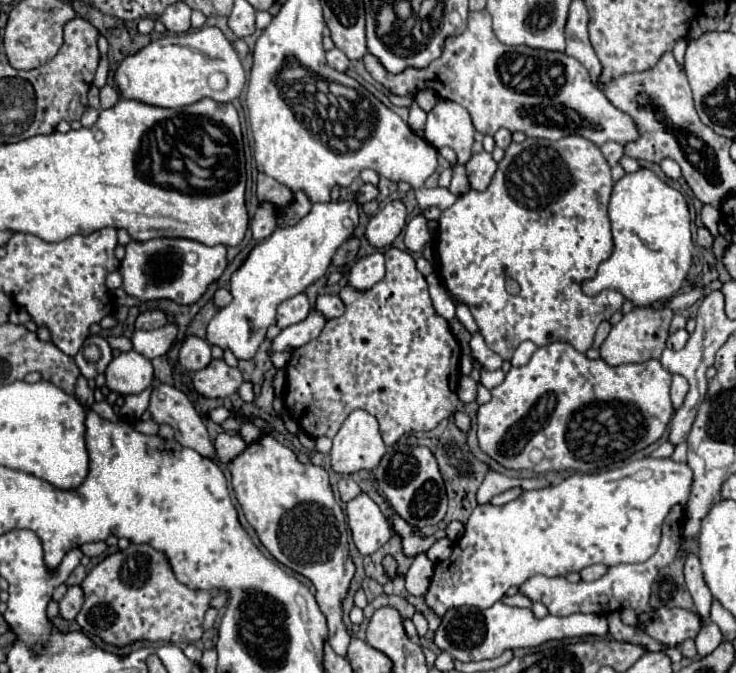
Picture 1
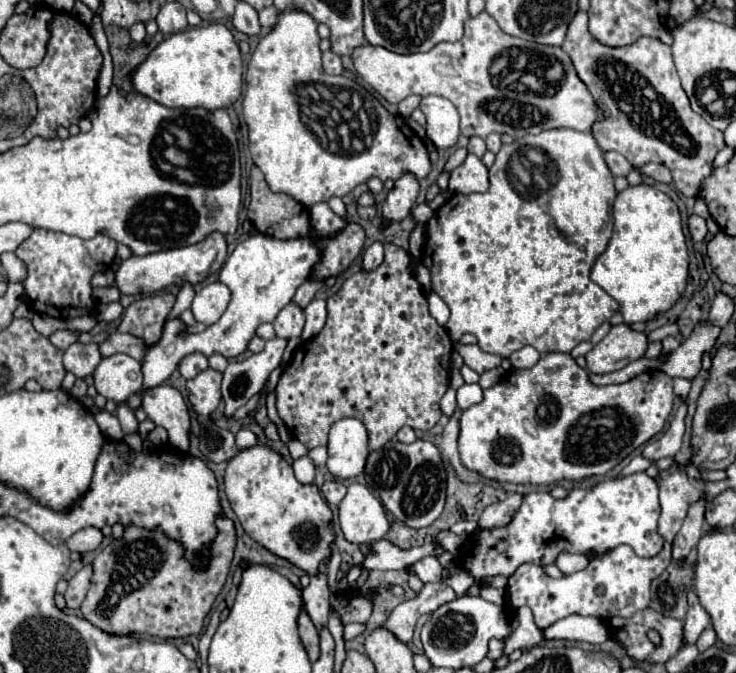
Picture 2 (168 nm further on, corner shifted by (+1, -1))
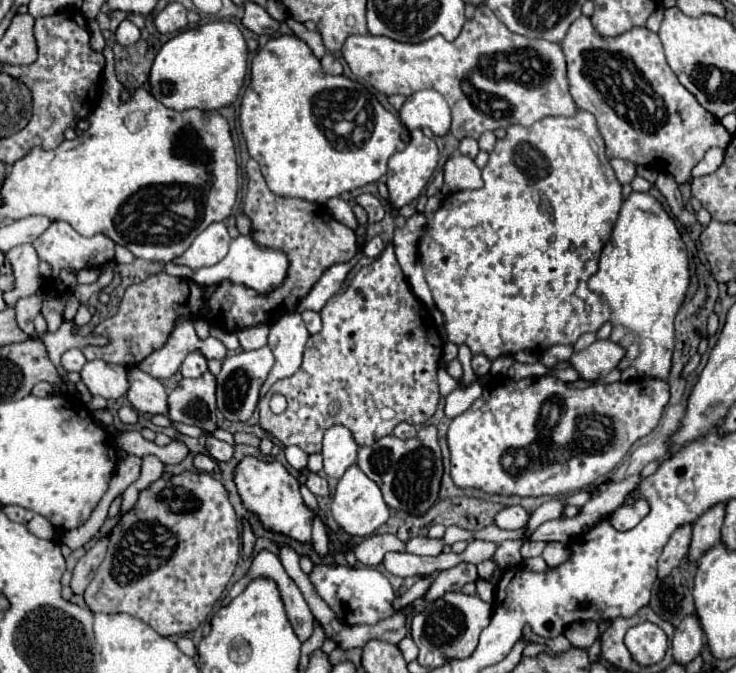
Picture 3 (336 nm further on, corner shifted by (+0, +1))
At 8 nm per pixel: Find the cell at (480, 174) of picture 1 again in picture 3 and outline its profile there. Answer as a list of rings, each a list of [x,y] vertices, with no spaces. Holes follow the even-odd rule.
[[[454,153],[446,165],[444,165],[444,185],[442,193],[456,193],[464,189],[482,189],[484,179],[482,171],[476,167],[476,163],[470,157],[464,157],[462,153]]]

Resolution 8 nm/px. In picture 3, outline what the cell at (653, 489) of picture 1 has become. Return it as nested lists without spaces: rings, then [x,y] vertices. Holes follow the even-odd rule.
[[[632,491],[630,497],[634,499],[632,503],[620,505],[610,513],[610,521],[616,531],[634,529],[648,515],[648,501],[644,501],[644,497],[640,497],[640,493],[636,491]]]

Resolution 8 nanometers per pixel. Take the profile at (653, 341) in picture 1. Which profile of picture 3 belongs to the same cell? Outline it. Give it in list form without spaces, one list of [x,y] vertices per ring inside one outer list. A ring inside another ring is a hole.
[[[598,339],[584,351],[578,351],[570,357],[572,367],[586,381],[596,381],[606,377],[626,355],[626,349],[610,339]]]

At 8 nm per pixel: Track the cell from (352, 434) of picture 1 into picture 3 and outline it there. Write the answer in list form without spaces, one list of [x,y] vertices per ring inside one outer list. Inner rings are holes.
[[[334,425],[324,435],[324,473],[328,477],[340,479],[348,467],[356,463],[358,445],[352,437],[352,431],[344,425]]]

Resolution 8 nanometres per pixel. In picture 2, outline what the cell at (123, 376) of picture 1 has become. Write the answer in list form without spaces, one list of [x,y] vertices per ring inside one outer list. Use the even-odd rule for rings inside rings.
[[[123,353],[101,359],[93,371],[93,381],[97,393],[115,403],[123,403],[133,393],[143,389],[143,373],[139,361]]]

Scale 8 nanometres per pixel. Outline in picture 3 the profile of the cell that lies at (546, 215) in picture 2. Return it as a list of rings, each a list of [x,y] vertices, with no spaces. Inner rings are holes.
[[[578,109],[574,117],[546,117],[532,127],[512,125],[506,131],[504,139],[498,139],[494,151],[490,153],[488,165],[482,169],[484,187],[478,191],[458,191],[454,195],[448,195],[440,209],[434,213],[434,217],[426,225],[426,247],[422,251],[422,267],[426,283],[432,291],[432,297],[436,307],[444,313],[444,327],[448,341],[460,345],[466,343],[472,353],[484,353],[490,359],[496,359],[500,355],[514,355],[518,351],[545,351],[548,345],[574,345],[580,335],[588,331],[598,331],[608,319],[610,319],[610,307],[608,303],[588,289],[588,279],[598,269],[598,257],[604,247],[604,243],[610,239],[610,233],[614,229],[614,221],[618,217],[618,211],[622,207],[622,187],[608,163],[602,165],[602,139],[596,129],[596,119],[588,111]]]

